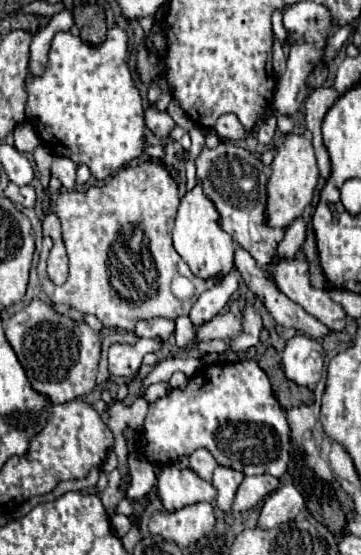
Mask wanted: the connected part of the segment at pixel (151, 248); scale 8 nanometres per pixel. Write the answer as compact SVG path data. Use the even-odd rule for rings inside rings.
M145 162L143 166L127 166L121 168L105 186L91 186L83 192L61 192L53 212L61 220L63 242L69 256L69 278L63 286L55 286L47 278L47 254L53 248L51 238L43 238L43 248L39 254L37 274L41 286L53 304L73 306L81 314L95 314L101 324L109 330L127 330L131 332L139 320L149 320L157 316L179 318L181 314L189 314L191 306L197 302L201 292L215 286L217 280L201 280L195 278L183 258L175 252L171 242L171 228L179 208L179 190L175 180L169 176L163 164ZM177 276L185 276L193 282L195 294L189 300L177 300L171 292L171 282Z

